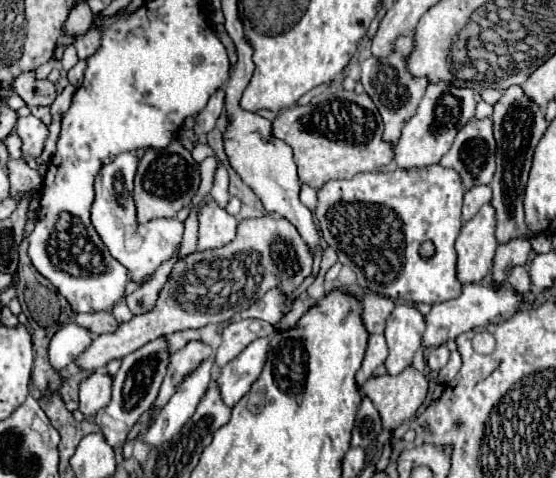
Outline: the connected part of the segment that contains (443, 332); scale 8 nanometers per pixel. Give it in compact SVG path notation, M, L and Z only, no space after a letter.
M466 284L464 290L462 290L462 294L458 298L434 304L430 308L430 312L424 316L424 320L426 320L426 332L422 336L421 348L415 354L412 365L417 370L424 372L426 363L422 363L422 354L426 348L442 346L448 340L454 340L458 334L474 330L474 328L484 328L488 324L500 324L500 322L512 318L512 314L516 314L518 304L520 304L520 294L516 294L508 284L504 284L500 290L496 290L494 286Z

